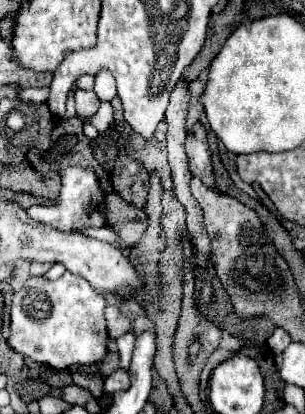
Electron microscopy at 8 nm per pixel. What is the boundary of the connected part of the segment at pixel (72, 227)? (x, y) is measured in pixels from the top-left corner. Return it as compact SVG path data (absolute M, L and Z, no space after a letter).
M69 166L61 171L61 193L52 206L31 205L27 215L43 225L51 225L59 231L83 231L89 227L107 227L105 217L105 193L93 169Z

